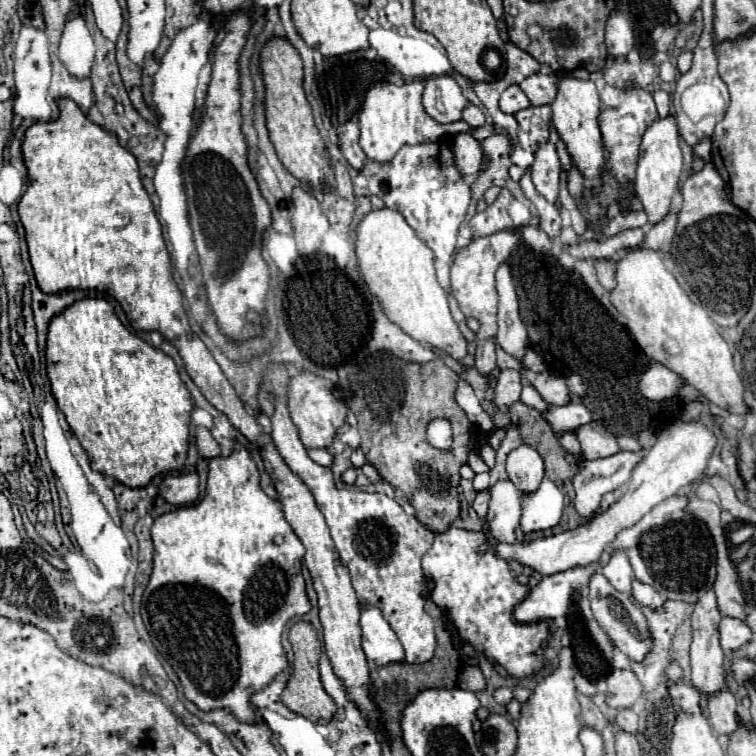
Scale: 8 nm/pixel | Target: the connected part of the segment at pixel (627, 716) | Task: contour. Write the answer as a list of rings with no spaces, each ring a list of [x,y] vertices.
[[[620,709],[616,713],[614,721],[622,731],[628,731],[628,733],[636,733],[638,731],[638,715],[636,715],[634,709]]]

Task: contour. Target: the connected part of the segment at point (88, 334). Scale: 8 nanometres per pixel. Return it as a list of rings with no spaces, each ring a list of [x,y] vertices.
[[[82,299],[72,303],[70,307],[66,307],[64,311],[60,311],[58,315],[54,315],[48,323],[48,337],[46,337],[46,373],[52,385],[52,395],[58,403],[58,409],[66,415],[66,421],[72,429],[72,433],[76,435],[76,439],[80,441],[80,445],[84,447],[84,451],[90,457],[90,467],[94,471],[100,471],[112,479],[116,479],[118,483],[126,485],[126,487],[146,487],[150,483],[150,479],[154,475],[160,475],[164,471],[180,471],[184,461],[186,461],[186,453],[188,453],[188,435],[190,435],[190,413],[192,413],[192,395],[186,389],[186,385],[182,383],[176,363],[162,353],[156,347],[150,347],[148,343],[144,343],[140,337],[136,337],[134,333],[130,333],[120,319],[114,315],[112,305],[106,299]]]

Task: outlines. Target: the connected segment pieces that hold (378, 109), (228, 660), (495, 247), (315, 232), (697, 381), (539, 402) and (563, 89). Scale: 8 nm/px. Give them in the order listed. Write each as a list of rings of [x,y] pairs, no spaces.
[[[414,79],[414,81],[404,81],[404,83],[392,83],[392,81],[376,81],[372,83],[366,93],[364,93],[364,101],[362,107],[358,111],[358,123],[360,123],[360,145],[364,149],[364,153],[374,159],[374,161],[390,161],[390,157],[394,157],[394,153],[404,145],[404,143],[418,143],[418,141],[434,141],[434,137],[444,137],[450,133],[470,133],[474,139],[484,141],[492,135],[490,127],[476,127],[472,129],[468,123],[460,121],[454,125],[438,125],[436,121],[432,121],[426,111],[422,109],[422,103],[418,101],[418,91],[424,89],[424,81],[422,79]]]
[[[238,445],[230,457],[216,457],[208,461],[208,485],[206,485],[206,495],[188,507],[178,507],[170,513],[164,513],[160,517],[154,519],[152,525],[152,541],[154,541],[154,569],[150,575],[150,581],[144,589],[142,595],[142,619],[144,625],[150,633],[150,639],[154,643],[154,647],[158,649],[158,653],[172,665],[174,673],[178,675],[182,687],[184,687],[184,695],[186,699],[190,699],[192,703],[196,703],[202,711],[212,711],[212,709],[228,709],[230,713],[234,713],[240,721],[246,723],[256,723],[256,715],[254,709],[250,705],[250,695],[264,689],[282,669],[288,667],[288,659],[284,655],[280,637],[284,631],[284,625],[298,615],[304,615],[310,611],[310,601],[306,597],[304,591],[304,577],[302,577],[302,557],[304,557],[304,545],[302,541],[296,537],[296,533],[290,529],[290,525],[284,519],[282,507],[278,505],[276,499],[270,499],[258,485],[258,469],[254,465],[254,461],[250,459],[250,453]]]
[[[508,229],[502,233],[494,233],[488,237],[478,237],[474,239],[468,247],[460,249],[454,257],[450,275],[452,275],[452,289],[454,297],[466,317],[474,317],[480,321],[480,329],[476,333],[476,355],[474,355],[474,365],[476,369],[486,377],[494,367],[496,367],[496,341],[494,333],[498,329],[496,325],[496,283],[494,283],[494,273],[500,263],[506,261],[510,251],[518,245],[520,241],[520,231]]]
[[[300,185],[294,187],[292,193],[294,213],[292,213],[292,227],[294,227],[294,239],[298,245],[300,255],[312,255],[320,249],[322,237],[326,233],[328,219],[322,211],[322,205],[316,201],[312,193],[302,189]]]
[[[646,249],[626,251],[626,257],[618,263],[616,281],[618,285],[610,293],[610,301],[628,319],[630,333],[650,359],[676,371],[710,403],[742,417],[750,413],[744,403],[744,385],[734,369],[730,345],[720,337],[708,313],[688,299],[658,253]]]
[[[522,377],[522,397],[520,397],[520,401],[534,407],[534,409],[538,409],[538,411],[546,409],[546,401],[536,393],[530,379],[526,379],[526,377]]]
[[[562,77],[558,81],[558,95],[550,107],[552,107],[552,123],[558,129],[562,141],[568,147],[570,157],[574,159],[574,163],[578,165],[582,175],[586,179],[600,177],[600,173],[604,169],[604,147],[602,147],[598,123],[596,123],[598,113],[600,113],[600,99],[598,99],[596,85],[592,81]]]

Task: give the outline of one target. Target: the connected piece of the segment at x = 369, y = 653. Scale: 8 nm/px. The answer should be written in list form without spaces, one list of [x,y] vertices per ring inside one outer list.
[[[360,603],[360,629],[362,629],[362,649],[368,661],[372,661],[374,665],[404,661],[402,645],[396,633],[384,621],[376,605]]]

